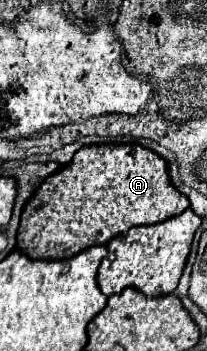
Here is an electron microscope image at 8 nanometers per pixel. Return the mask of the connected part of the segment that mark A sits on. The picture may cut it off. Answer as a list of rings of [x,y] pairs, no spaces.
[[[90,145],[78,149],[74,159],[44,179],[44,183],[28,199],[20,217],[16,249],[30,259],[62,261],[92,245],[106,245],[110,239],[131,227],[166,221],[168,217],[180,215],[188,207],[188,199],[170,185],[166,161],[150,149],[144,149],[142,145]]]

